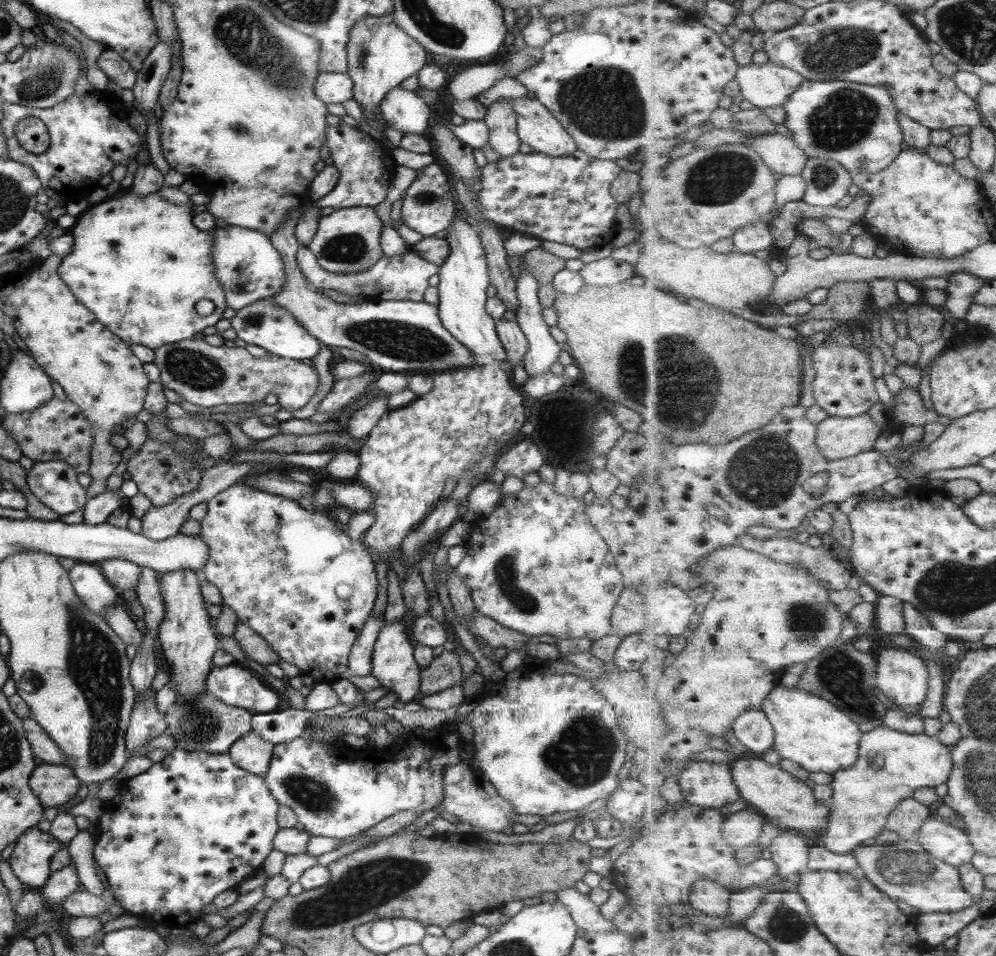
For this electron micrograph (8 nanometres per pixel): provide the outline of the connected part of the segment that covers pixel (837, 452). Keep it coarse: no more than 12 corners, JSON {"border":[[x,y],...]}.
{"border":[[868,413],[828,417],[817,445],[829,460],[873,451],[884,431]]}

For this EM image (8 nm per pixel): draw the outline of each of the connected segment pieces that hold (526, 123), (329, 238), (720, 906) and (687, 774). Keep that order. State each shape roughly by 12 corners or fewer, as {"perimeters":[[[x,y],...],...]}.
{"perimeters":[[[507,98],[531,151],[569,158],[573,139],[537,100]],[[373,207],[319,217],[306,246],[333,274],[357,274],[382,257]],[[699,879],[690,905],[711,916],[728,918],[732,893]],[[693,761],[679,777],[687,803],[742,798],[728,764]]]}

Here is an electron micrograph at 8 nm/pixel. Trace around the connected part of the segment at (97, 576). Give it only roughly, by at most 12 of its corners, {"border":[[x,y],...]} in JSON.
{"border":[[75,562],[68,575],[79,600],[103,620],[126,605],[99,568]]}

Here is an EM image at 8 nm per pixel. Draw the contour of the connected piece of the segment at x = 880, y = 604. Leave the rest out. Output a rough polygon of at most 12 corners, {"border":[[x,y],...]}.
{"border":[[878,595],[876,622],[887,634],[906,629],[903,600]]}

